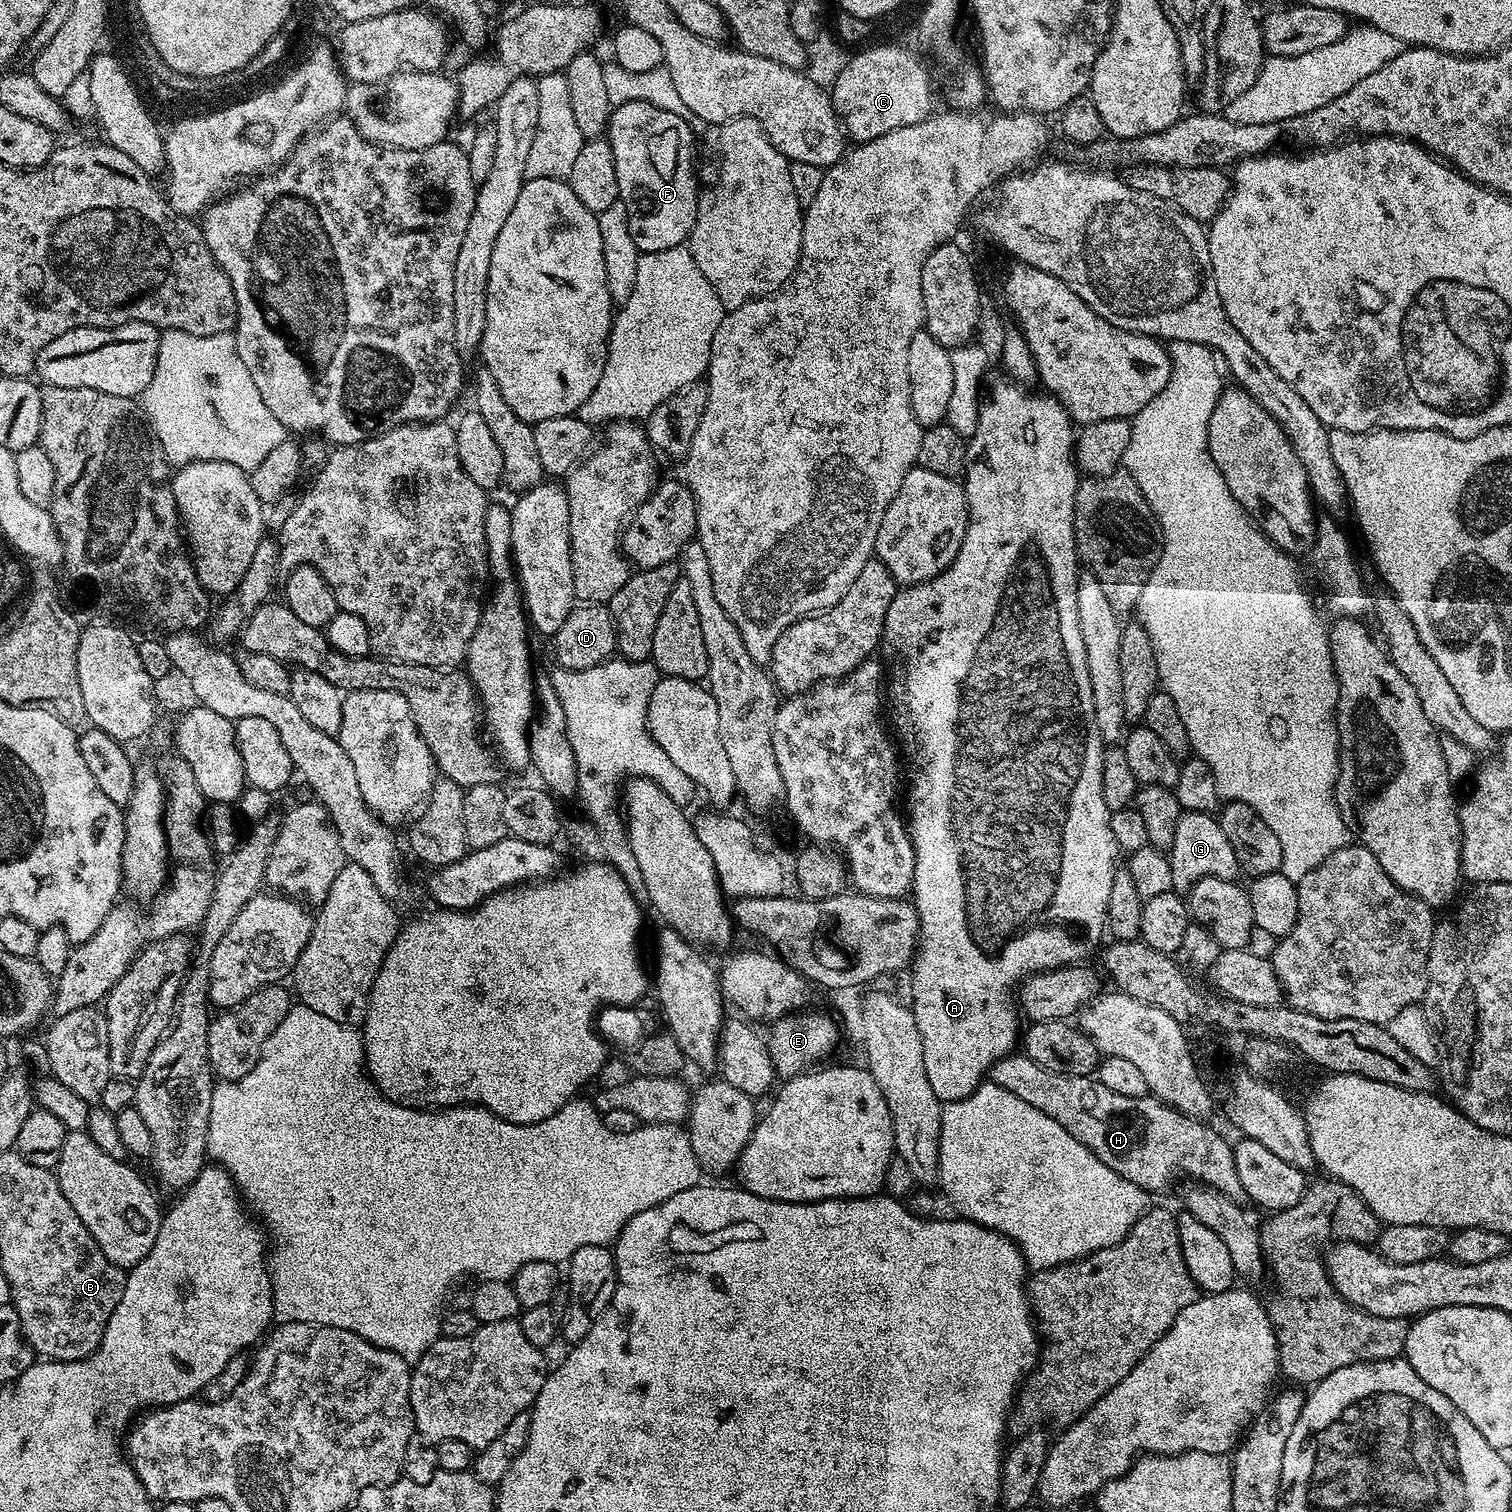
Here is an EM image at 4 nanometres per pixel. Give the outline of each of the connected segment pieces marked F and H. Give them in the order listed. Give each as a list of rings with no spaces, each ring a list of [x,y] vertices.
[[[622,102],[612,109],[606,139],[610,150],[614,150],[614,174],[618,174],[619,200],[626,206],[630,238],[634,238],[636,249],[643,254],[681,247],[696,221],[698,172],[694,167],[694,157],[698,148],[697,145],[696,148],[692,145],[692,128],[685,120],[678,118],[678,114],[670,114],[670,110],[664,110],[650,102]]]
[[[1023,1054],[1002,1057],[994,1062],[990,1073],[991,1083],[1002,1086],[1002,1090],[1010,1090],[1022,1102],[1030,1102],[1034,1110],[1042,1110],[1050,1118],[1058,1122],[1082,1146],[1089,1148],[1103,1164],[1110,1166],[1126,1182],[1134,1182],[1141,1190],[1149,1194],[1164,1192],[1179,1176],[1189,1176],[1192,1182],[1199,1182],[1226,1194],[1231,1200],[1240,1202],[1245,1199],[1242,1182],[1238,1182],[1238,1169],[1234,1167],[1233,1145],[1220,1132],[1215,1132],[1203,1119],[1186,1116],[1183,1112],[1163,1104],[1155,1096],[1127,1096],[1121,1092],[1109,1090],[1098,1078],[1092,1076],[1071,1076],[1061,1072],[1051,1072],[1038,1062]]]

